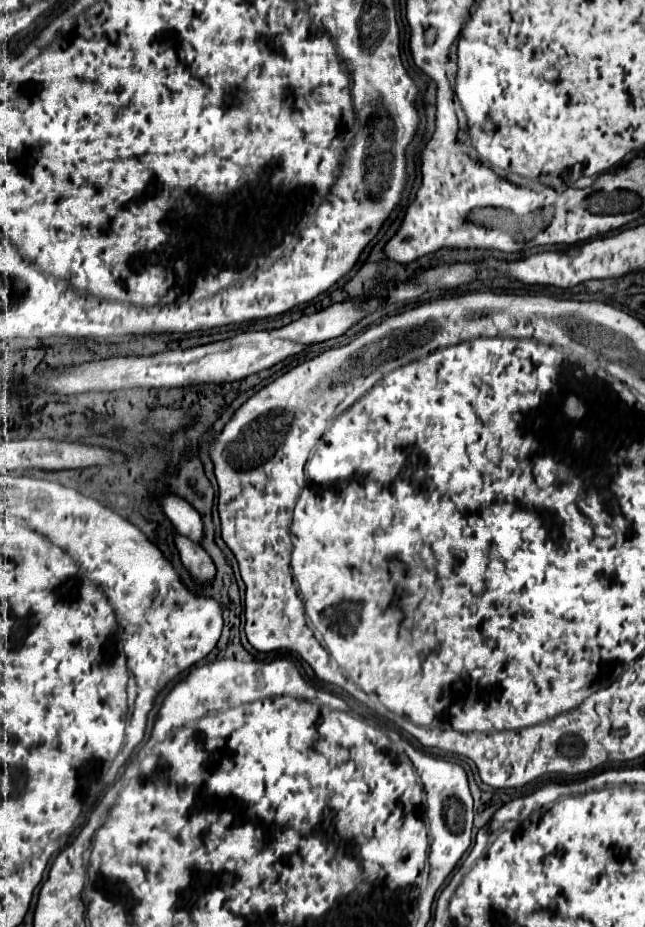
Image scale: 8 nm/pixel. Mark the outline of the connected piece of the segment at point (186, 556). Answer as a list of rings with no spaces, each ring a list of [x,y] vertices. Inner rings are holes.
[[[174,532],[174,542],[176,542],[176,548],[180,552],[182,564],[196,578],[196,582],[200,582],[200,584],[210,582],[216,574],[216,568],[214,568],[212,558],[208,556],[208,552],[198,542],[192,542],[190,538],[184,538],[178,532]]]

